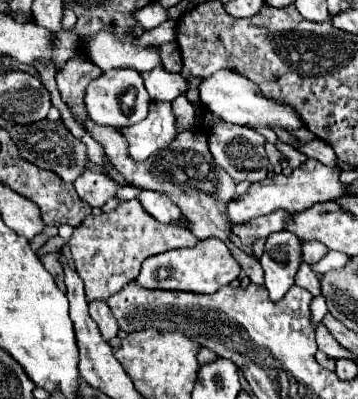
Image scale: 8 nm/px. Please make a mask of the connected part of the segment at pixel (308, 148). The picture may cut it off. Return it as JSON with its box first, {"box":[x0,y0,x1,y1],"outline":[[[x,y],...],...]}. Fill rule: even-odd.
{"box":[298,139,342,171],"outline":[[[314,139],[312,143],[302,143],[302,147],[298,147],[306,157],[314,157],[314,159],[318,159],[318,161],[324,161],[326,165],[334,165],[338,171],[342,171],[340,167],[338,167],[338,157],[336,157],[336,153],[334,153],[334,149],[326,143],[326,141],[322,141],[322,139]]]}

